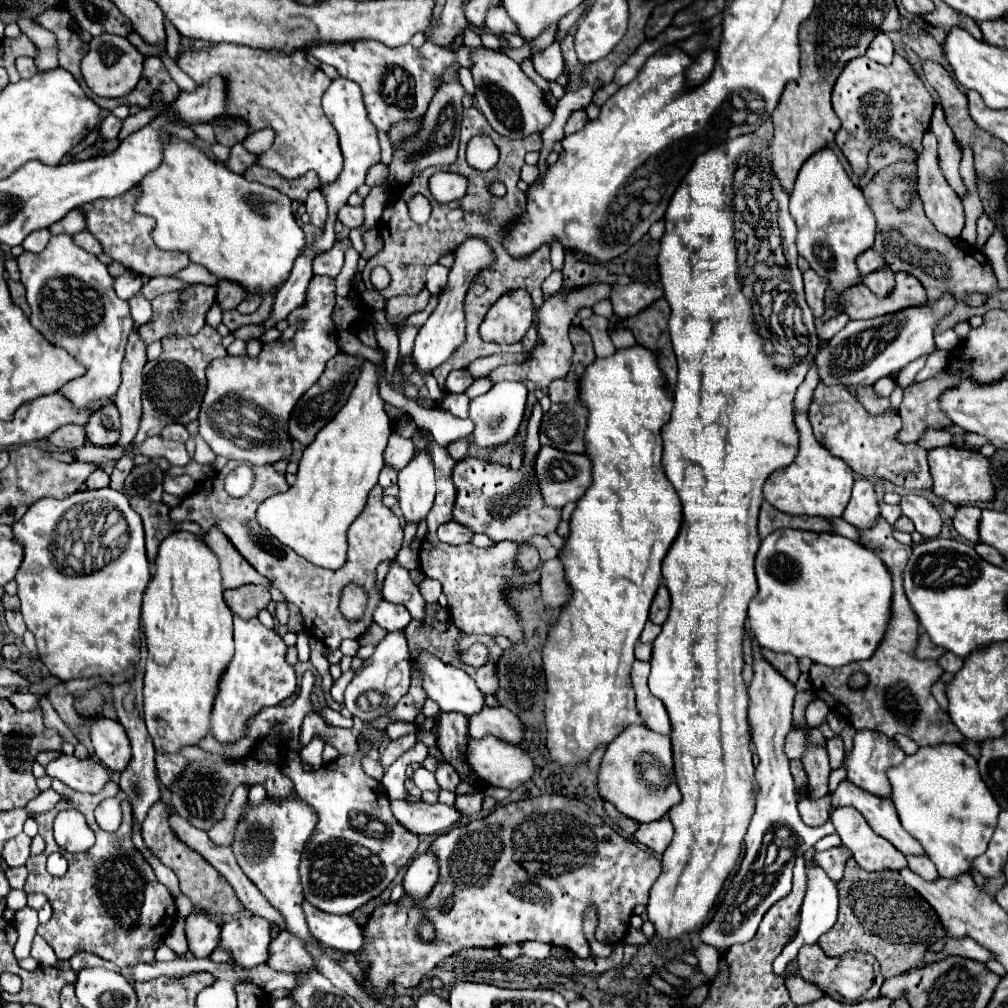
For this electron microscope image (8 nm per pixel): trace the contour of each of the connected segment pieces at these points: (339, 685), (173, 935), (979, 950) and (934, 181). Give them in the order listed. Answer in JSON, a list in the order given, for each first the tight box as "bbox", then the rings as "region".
[{"bbox":[330,670,354,704],"region":[[[348,670],[348,672],[344,672],[344,674],[340,676],[340,680],[338,680],[338,682],[334,682],[334,684],[332,684],[330,694],[332,694],[332,698],[334,698],[336,702],[340,702],[340,704],[342,704],[342,700],[344,700],[344,690],[346,690],[348,682],[352,680],[352,676],[354,676],[354,672],[352,672],[352,670]]]},{"bbox":[166,918,188,958],"region":[[[178,918],[172,926],[172,930],[166,936],[166,946],[174,950],[174,954],[178,958],[182,958],[188,952],[188,944],[186,944],[186,934],[184,934],[184,918]]]},{"bbox":[924,938,992,964],"region":[[[962,938],[962,940],[946,940],[946,944],[940,952],[928,950],[928,956],[924,956],[924,964],[930,964],[932,960],[944,960],[944,956],[964,956],[964,958],[976,960],[976,962],[992,960],[992,954],[986,948],[982,948],[980,944],[976,944],[970,938]]]},{"bbox":[918,130,964,238],"region":[[[928,130],[922,138],[922,152],[918,154],[918,180],[920,180],[920,200],[924,204],[924,212],[930,218],[930,222],[936,226],[936,230],[944,236],[950,238],[960,238],[960,232],[964,228],[964,208],[962,200],[956,196],[956,192],[948,186],[944,180],[940,168],[938,168],[938,158],[936,158],[936,136]]]}]

